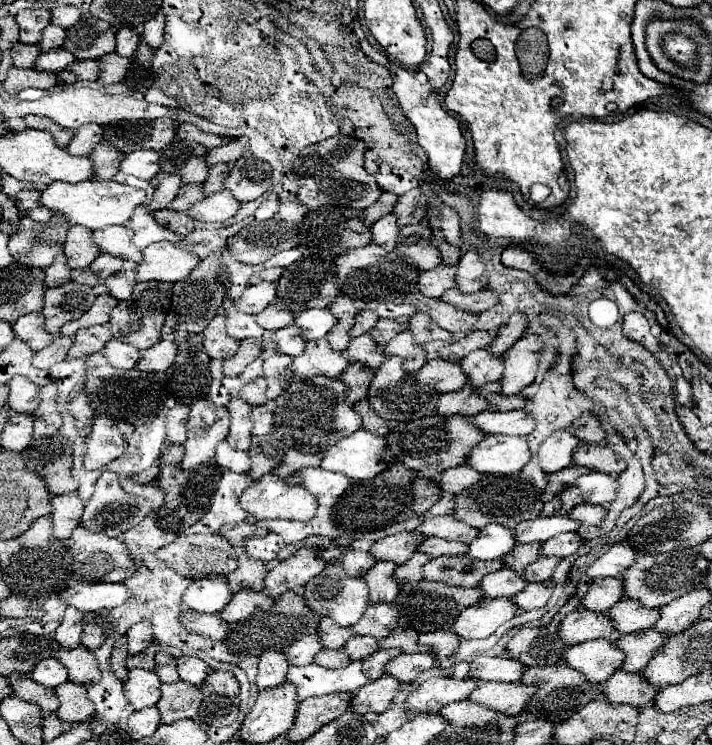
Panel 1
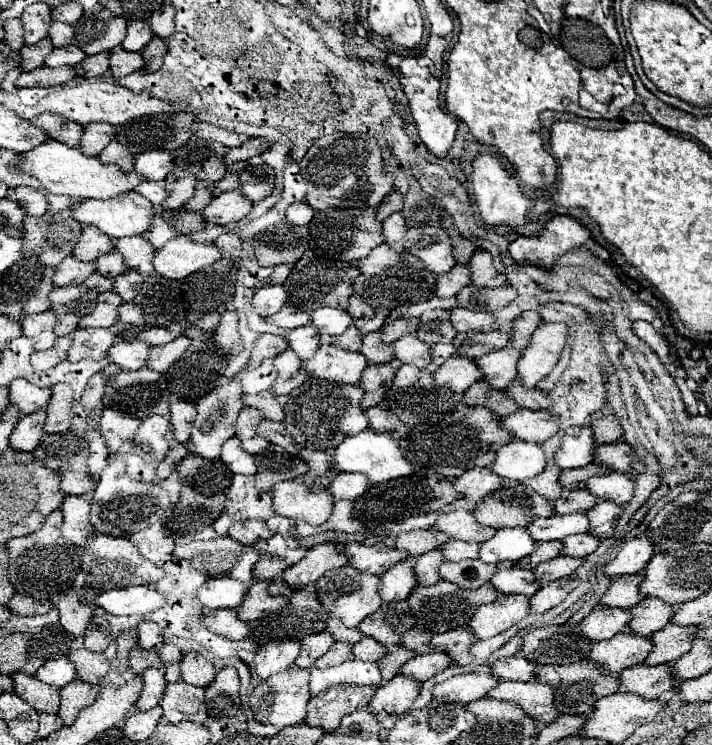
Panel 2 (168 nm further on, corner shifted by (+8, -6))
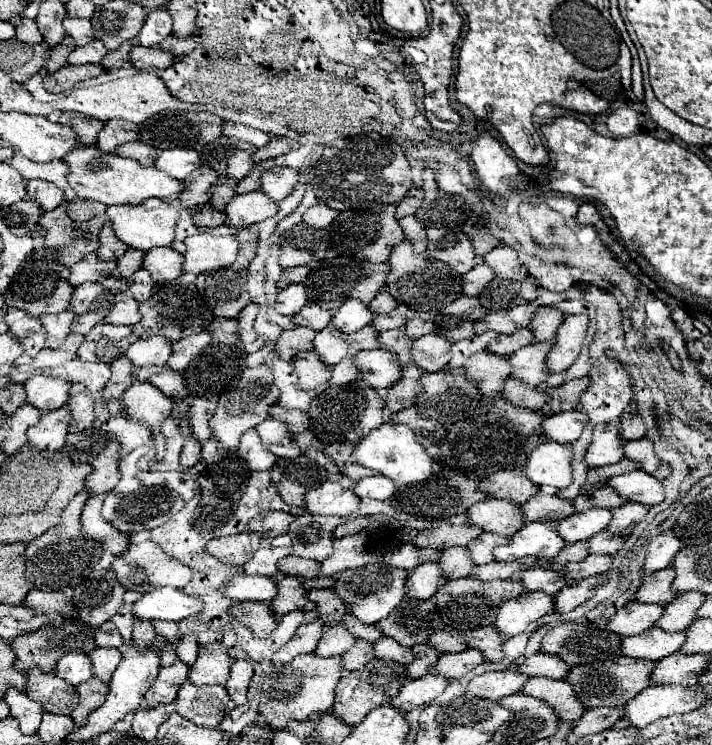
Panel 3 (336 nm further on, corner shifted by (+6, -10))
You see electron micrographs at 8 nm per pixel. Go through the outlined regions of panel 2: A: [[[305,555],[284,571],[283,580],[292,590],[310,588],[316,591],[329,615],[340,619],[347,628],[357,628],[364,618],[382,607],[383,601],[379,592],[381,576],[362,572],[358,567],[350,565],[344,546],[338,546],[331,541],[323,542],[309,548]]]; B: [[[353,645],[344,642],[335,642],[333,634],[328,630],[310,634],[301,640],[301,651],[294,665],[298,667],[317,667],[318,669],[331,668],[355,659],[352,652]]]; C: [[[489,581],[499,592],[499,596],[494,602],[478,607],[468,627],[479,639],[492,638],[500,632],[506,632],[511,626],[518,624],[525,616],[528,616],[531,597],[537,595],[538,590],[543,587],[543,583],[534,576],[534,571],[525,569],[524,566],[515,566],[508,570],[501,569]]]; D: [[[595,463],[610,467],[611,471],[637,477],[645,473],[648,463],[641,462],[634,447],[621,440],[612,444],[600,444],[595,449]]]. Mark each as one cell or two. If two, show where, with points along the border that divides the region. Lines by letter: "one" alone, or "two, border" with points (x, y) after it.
A: two, border (348, 563), (326, 571), (312, 585), (312, 588)
B: two, border (335, 642), (314, 663), (315, 666)
C: two, border (499, 594), (523, 593), (530, 597)
D: one

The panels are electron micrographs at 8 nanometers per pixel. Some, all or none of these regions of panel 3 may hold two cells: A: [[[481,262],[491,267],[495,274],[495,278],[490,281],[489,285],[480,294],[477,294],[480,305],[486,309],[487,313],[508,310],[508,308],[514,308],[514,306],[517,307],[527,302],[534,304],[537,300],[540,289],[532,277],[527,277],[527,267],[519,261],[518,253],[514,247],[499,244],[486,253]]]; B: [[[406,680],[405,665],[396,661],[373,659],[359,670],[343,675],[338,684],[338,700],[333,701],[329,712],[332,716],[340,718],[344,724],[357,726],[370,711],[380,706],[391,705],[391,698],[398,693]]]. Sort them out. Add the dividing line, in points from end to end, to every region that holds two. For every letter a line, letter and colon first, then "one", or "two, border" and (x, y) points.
A: two, border (495, 277), (515, 280), (526, 277)
B: one

